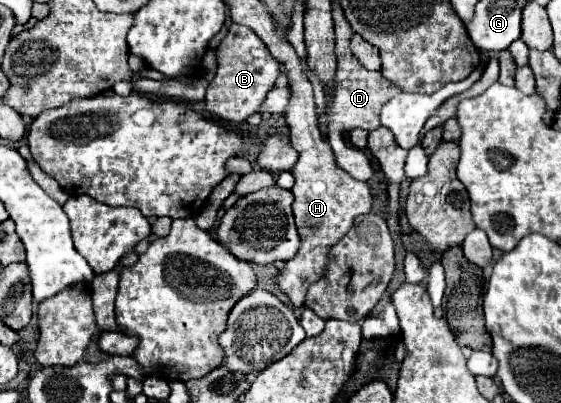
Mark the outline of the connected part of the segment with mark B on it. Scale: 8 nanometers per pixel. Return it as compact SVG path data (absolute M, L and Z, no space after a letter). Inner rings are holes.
M230 25L222 45L216 47L218 73L206 91L206 111L226 123L244 123L248 115L258 113L266 93L280 75L280 63L270 55L258 35L244 25Z

